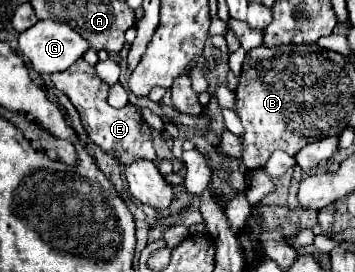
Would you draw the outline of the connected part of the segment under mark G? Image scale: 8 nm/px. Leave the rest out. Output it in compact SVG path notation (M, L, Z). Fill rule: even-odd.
M37 21L19 35L19 49L39 73L57 73L71 67L91 45L67 23Z

